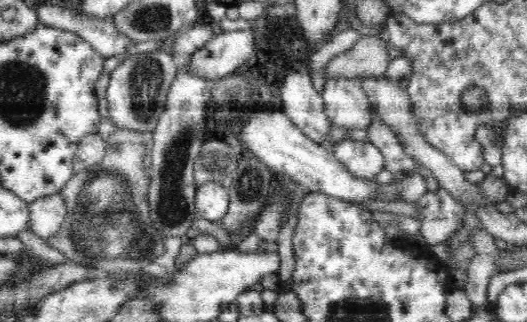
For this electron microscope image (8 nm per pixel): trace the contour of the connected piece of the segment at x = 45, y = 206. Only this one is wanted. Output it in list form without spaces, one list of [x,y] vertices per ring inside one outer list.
[[[60,192],[41,197],[29,204],[29,230],[46,241],[57,233],[66,213],[67,205]]]

